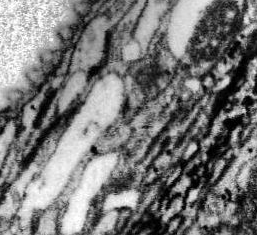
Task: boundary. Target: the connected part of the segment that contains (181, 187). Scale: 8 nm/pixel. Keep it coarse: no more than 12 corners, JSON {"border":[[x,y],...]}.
{"border":[[189,169],[169,189],[167,199],[187,195],[195,177]]}

